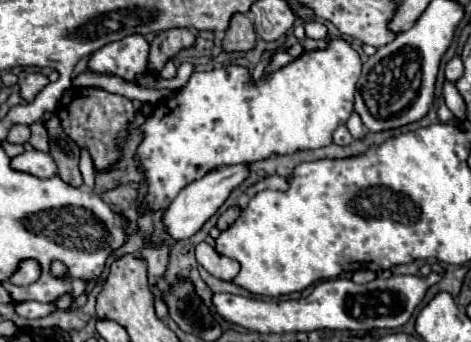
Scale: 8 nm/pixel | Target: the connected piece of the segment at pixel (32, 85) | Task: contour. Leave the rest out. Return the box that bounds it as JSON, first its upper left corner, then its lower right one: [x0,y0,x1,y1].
[18,71,48,101]

